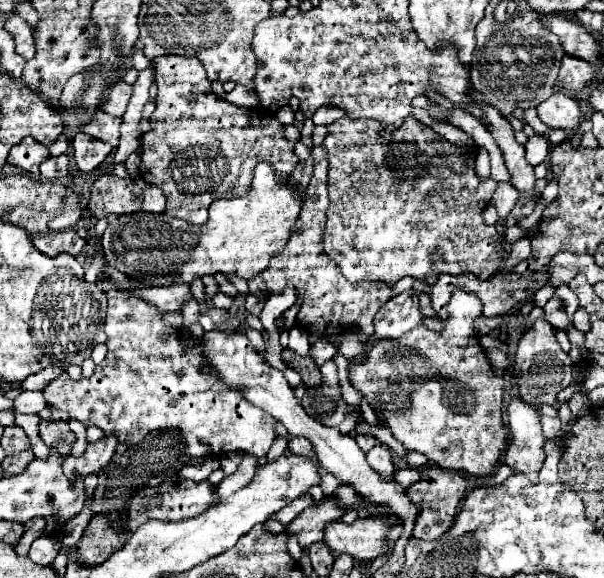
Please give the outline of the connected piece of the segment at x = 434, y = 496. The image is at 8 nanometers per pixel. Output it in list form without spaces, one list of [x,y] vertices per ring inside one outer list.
[[[436,465],[420,469],[420,479],[406,487],[406,493],[410,493],[410,499],[418,507],[418,517],[416,517],[412,535],[416,539],[432,541],[432,539],[440,537],[446,529],[450,529],[454,515],[456,515],[456,509],[458,509],[458,503],[464,497],[466,489],[468,489],[468,475],[462,471],[454,471],[454,469],[444,471]]]

